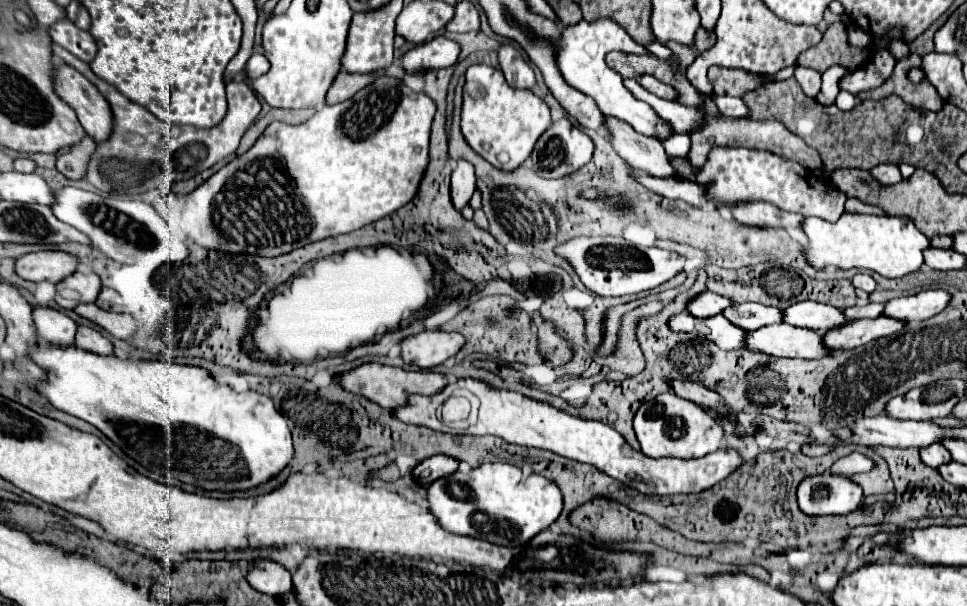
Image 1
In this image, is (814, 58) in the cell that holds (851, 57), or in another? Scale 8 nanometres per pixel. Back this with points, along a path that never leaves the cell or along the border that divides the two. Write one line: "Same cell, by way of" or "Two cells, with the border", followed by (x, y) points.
Same cell, by way of (832, 43)

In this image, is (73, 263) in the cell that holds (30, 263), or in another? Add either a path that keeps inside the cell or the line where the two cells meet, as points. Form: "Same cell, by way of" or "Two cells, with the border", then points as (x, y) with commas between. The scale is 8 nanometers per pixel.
Same cell, by way of (51, 263)

